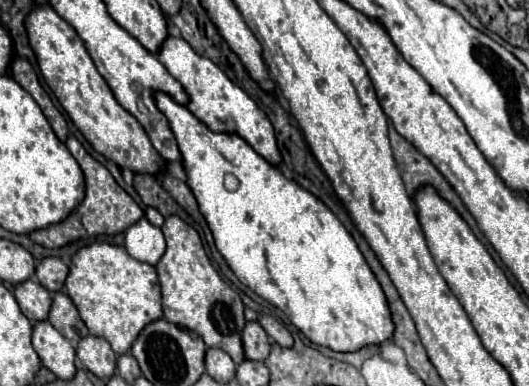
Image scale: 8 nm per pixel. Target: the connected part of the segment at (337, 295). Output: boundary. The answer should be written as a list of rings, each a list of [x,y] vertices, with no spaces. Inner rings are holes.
[[[158,92],[156,104],[168,118],[178,140],[188,186],[214,234],[216,248],[242,284],[278,306],[310,342],[328,346],[334,352],[358,352],[372,344],[378,346],[378,342],[386,342],[386,338],[394,336],[388,300],[374,272],[342,222],[316,196],[288,180],[240,136],[210,132],[204,122],[200,122],[186,106],[176,104],[168,94]]]

